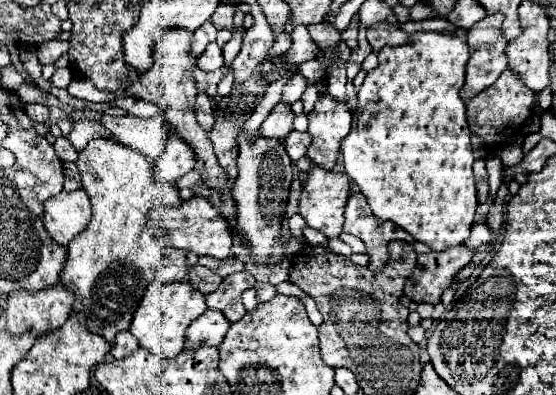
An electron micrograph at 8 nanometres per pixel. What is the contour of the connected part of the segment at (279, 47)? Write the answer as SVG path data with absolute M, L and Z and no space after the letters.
M283 32L283 34L279 34L279 36L275 38L275 42L273 42L271 50L267 52L267 58L265 58L265 60L269 60L269 58L275 58L275 56L281 56L281 54L285 54L289 48L291 48L291 38L289 38L289 34L287 34L287 32Z

